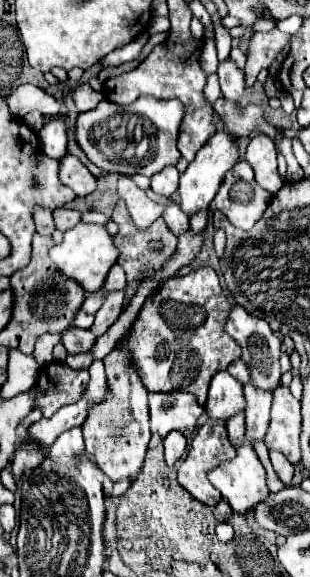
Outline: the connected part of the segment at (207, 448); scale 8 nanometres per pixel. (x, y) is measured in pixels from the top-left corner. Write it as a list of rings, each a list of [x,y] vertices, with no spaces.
[[[209,420],[205,426],[201,426],[195,434],[195,438],[189,444],[189,450],[179,466],[179,484],[183,488],[187,488],[189,494],[193,494],[197,500],[201,500],[203,504],[215,506],[221,496],[219,490],[215,490],[215,486],[207,480],[207,472],[211,472],[211,468],[217,468],[221,462],[235,458],[235,448],[231,446],[229,438],[227,438],[227,430],[225,430],[225,422],[217,422],[217,420]]]

